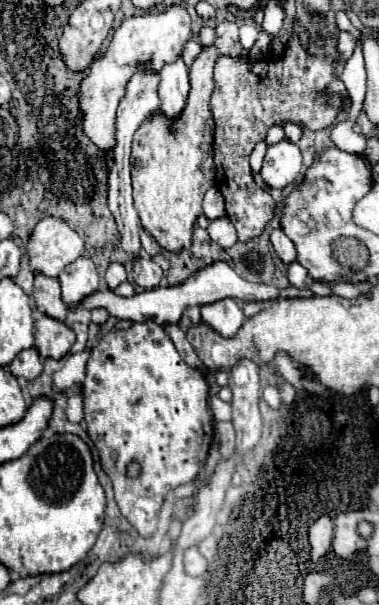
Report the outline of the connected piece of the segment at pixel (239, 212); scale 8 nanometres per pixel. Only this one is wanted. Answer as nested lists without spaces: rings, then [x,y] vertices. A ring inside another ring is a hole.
[[[291,39],[291,45],[285,49],[283,57],[267,57],[267,59],[261,59],[261,61],[253,61],[249,57],[231,59],[227,55],[221,55],[215,61],[215,71],[213,71],[215,91],[213,91],[211,101],[209,101],[211,115],[213,115],[213,121],[215,121],[215,143],[213,143],[215,181],[217,181],[217,189],[221,191],[221,195],[225,199],[225,211],[227,211],[227,217],[231,219],[231,223],[237,229],[239,241],[249,241],[249,239],[261,235],[265,231],[265,227],[269,225],[269,221],[273,219],[273,213],[275,213],[275,207],[277,207],[271,193],[265,191],[265,189],[259,189],[255,185],[253,175],[251,175],[249,155],[251,155],[255,143],[265,139],[267,129],[271,125],[285,125],[287,121],[299,123],[299,125],[303,125],[311,131],[319,131],[319,129],[325,129],[327,125],[331,125],[341,109],[329,107],[323,93],[333,91],[333,93],[347,95],[347,89],[345,89],[343,81],[335,77],[335,69],[333,69],[335,63],[337,61],[327,61],[327,59],[319,59],[319,57],[309,55],[307,49],[301,47],[299,39]]]

